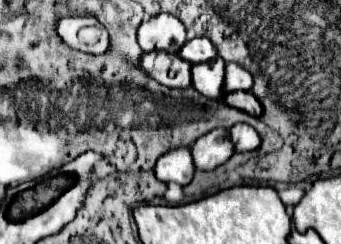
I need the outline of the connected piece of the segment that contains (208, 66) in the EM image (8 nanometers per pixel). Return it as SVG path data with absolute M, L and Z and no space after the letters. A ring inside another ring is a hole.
M214 59L192 65L192 85L208 99L220 99L224 85L224 61Z

